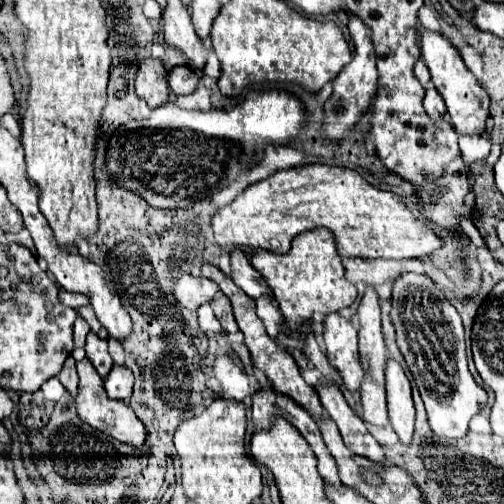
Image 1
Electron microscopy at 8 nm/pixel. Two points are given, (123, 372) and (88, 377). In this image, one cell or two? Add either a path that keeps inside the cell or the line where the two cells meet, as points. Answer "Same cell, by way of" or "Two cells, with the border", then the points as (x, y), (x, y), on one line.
Two cells, with the border (104, 380), (105, 391), (111, 399), (128, 402)

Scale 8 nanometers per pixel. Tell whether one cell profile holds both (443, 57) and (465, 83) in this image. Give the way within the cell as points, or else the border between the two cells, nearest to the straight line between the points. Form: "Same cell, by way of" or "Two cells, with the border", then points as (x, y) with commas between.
Same cell, by way of (449, 62)

